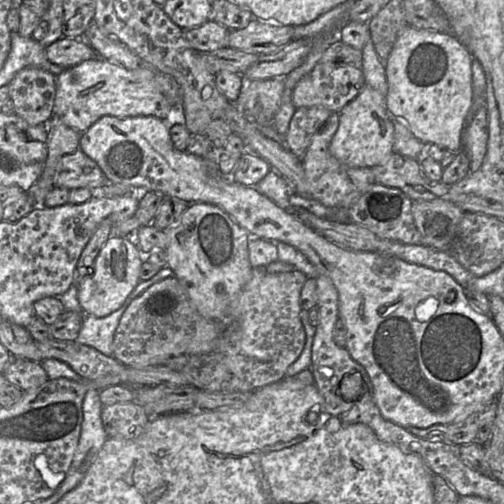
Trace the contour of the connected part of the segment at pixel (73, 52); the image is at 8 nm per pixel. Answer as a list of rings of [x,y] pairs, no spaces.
[[[62,37],[45,48],[50,62],[66,68],[74,67],[83,61],[96,58],[96,51],[82,39]]]

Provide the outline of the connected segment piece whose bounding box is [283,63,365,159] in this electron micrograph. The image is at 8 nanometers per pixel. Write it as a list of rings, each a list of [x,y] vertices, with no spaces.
[[[318,63],[293,89],[292,102],[296,111],[283,136],[285,146],[298,158],[303,159],[308,145],[321,128],[320,126],[333,113],[340,113],[349,102],[357,97],[364,85],[365,79],[361,68],[353,65],[331,67],[329,64]]]

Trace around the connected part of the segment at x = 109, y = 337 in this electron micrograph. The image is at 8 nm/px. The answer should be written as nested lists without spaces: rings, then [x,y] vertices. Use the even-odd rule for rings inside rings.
[[[152,278],[145,282],[141,281],[127,297],[123,305],[105,317],[99,318],[85,315],[76,341],[82,345],[90,346],[106,356],[112,357],[113,339],[121,316],[129,304],[152,285],[154,285]]]

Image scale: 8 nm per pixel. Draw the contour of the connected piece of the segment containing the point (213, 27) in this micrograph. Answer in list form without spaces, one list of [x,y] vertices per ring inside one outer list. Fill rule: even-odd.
[[[211,19],[199,27],[184,30],[183,34],[195,49],[208,52],[228,47],[230,31]]]

